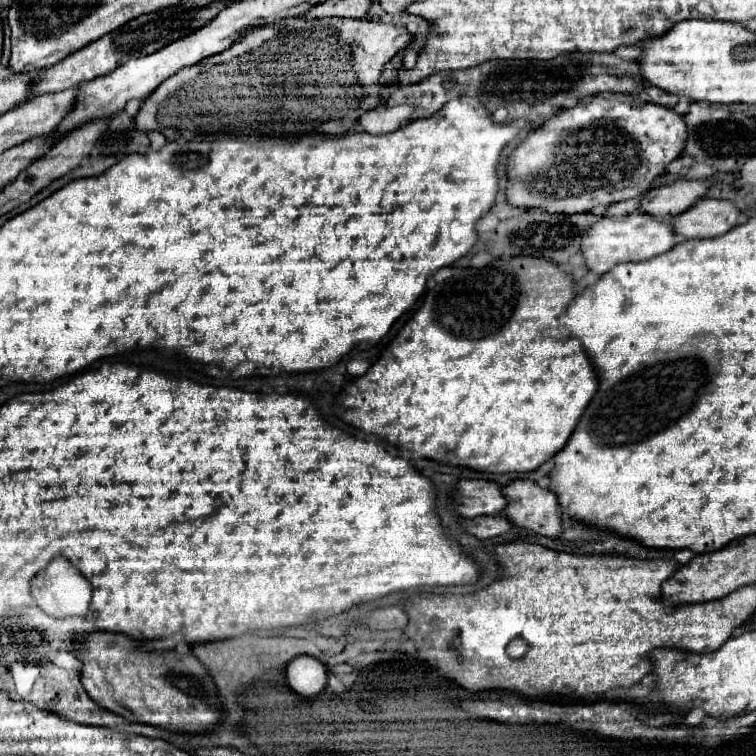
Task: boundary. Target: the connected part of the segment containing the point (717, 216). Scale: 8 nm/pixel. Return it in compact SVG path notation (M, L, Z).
M702 198L684 214L672 220L676 232L684 238L716 238L742 222L742 212L732 200Z

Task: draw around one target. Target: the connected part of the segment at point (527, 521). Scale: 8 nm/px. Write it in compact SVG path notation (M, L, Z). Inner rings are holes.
M514 480L504 486L504 496L508 498L504 514L512 524L550 538L562 534L560 504L552 490L532 480Z

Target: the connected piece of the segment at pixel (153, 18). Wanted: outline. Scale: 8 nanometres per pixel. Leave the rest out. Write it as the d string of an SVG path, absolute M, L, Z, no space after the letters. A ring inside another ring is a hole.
M214 2L212 6L196 6L194 10L184 10L182 6L176 6L176 8L172 6L172 8L164 8L164 10L134 18L132 22L126 22L124 26L120 26L120 30L106 34L104 38L92 42L90 46L84 46L84 50L78 50L76 54L70 54L62 62L54 64L52 68L42 70L42 74L36 78L36 84L32 86L30 96L74 88L86 80L94 80L98 76L110 74L112 70L116 70L118 66L128 62L130 58L148 56L156 50L188 36L188 34L194 34L196 30L200 30L200 26L206 26L212 18L216 18L216 14L220 14L220 10L224 10L228 4L232 4L232 2Z

